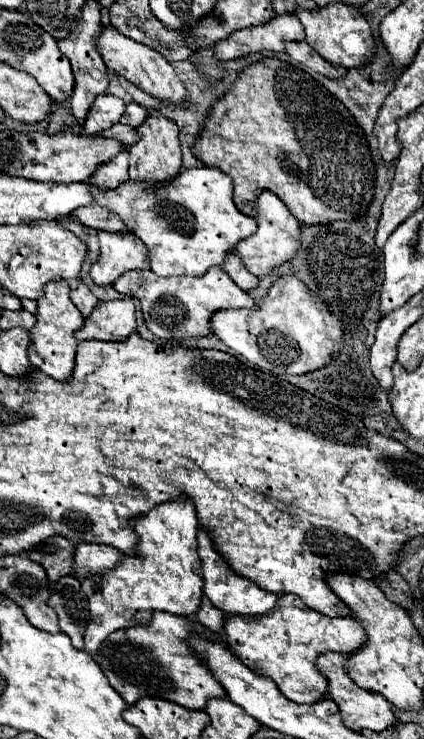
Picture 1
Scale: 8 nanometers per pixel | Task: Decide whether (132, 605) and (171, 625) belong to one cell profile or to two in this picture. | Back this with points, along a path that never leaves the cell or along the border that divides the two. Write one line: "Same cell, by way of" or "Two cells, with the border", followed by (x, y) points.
Two cells, with the border (111, 638), (114, 636), (115, 631), (129, 628), (133, 625), (148, 623), (153, 611), (169, 612), (176, 616), (192, 619)

